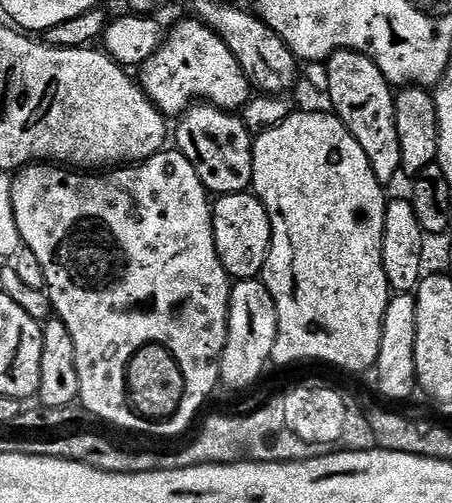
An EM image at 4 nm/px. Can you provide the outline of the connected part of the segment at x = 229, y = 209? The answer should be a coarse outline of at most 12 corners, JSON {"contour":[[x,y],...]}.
{"contour":[[243,191],[212,204],[215,249],[230,280],[258,278],[273,232]]}

